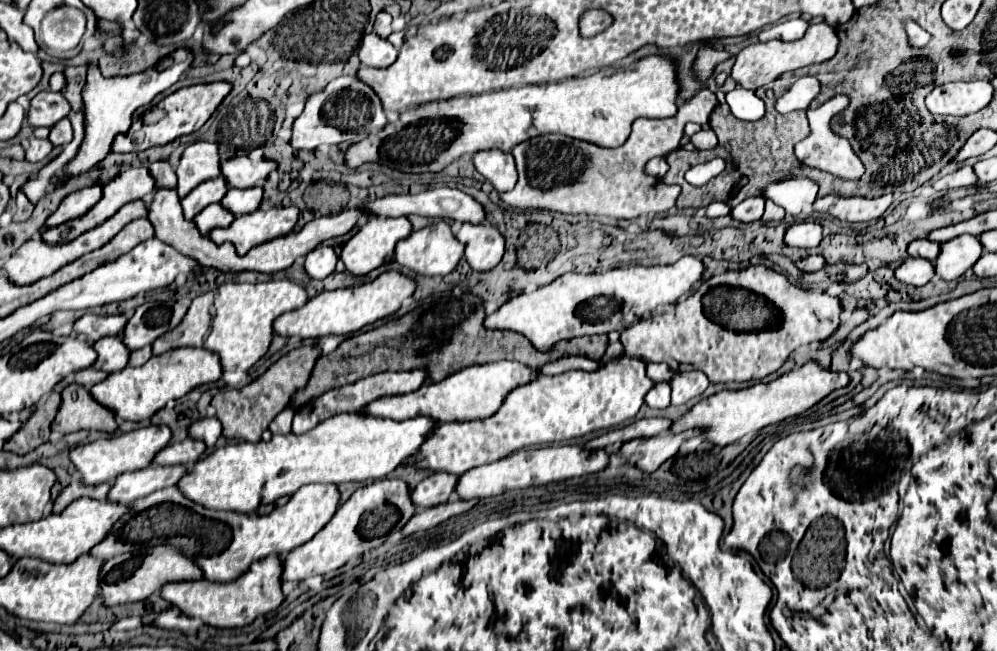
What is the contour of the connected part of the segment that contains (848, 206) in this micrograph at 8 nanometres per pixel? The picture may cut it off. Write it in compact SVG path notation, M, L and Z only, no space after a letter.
M828 194L828 196L816 198L814 210L816 212L828 212L834 218L844 220L844 222L868 222L868 220L880 218L890 204L892 204L892 194L872 198L872 200Z

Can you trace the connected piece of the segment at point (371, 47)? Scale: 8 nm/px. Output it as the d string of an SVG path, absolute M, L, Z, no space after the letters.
M372 32L372 34L366 34L362 38L362 44L358 48L358 56L360 56L360 62L364 66L388 68L390 64L394 64L398 50L388 40L384 40Z

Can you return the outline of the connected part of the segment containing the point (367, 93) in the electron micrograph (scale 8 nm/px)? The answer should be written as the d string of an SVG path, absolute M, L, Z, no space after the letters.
M356 76L332 80L326 90L308 98L304 112L294 122L292 146L298 150L316 150L320 144L358 142L362 136L380 132L386 126L386 114L376 92Z

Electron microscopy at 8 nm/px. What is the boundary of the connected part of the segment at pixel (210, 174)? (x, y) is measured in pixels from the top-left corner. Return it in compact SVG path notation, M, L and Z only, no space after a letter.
M212 142L190 144L180 158L176 176L178 176L178 196L180 198L184 198L190 190L194 190L200 182L218 178L220 176L218 144L212 144Z

